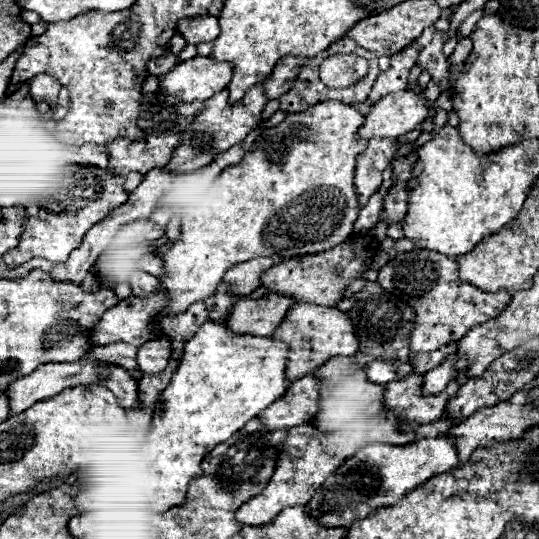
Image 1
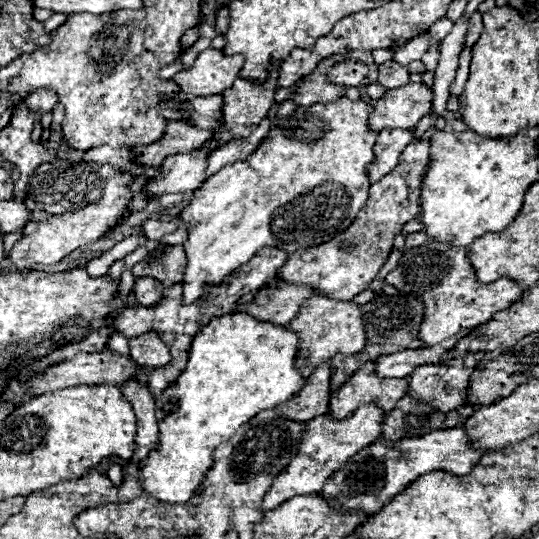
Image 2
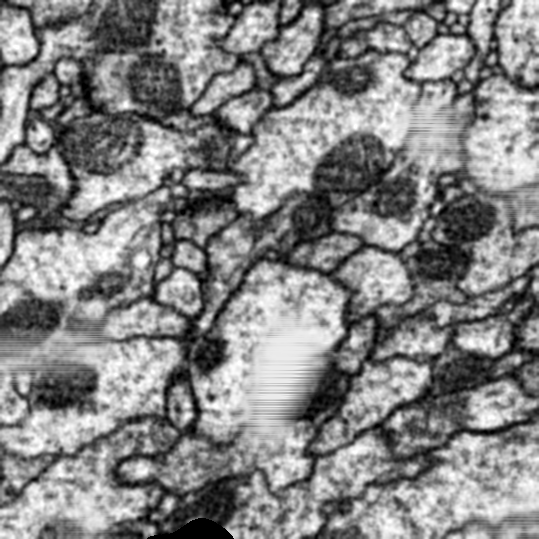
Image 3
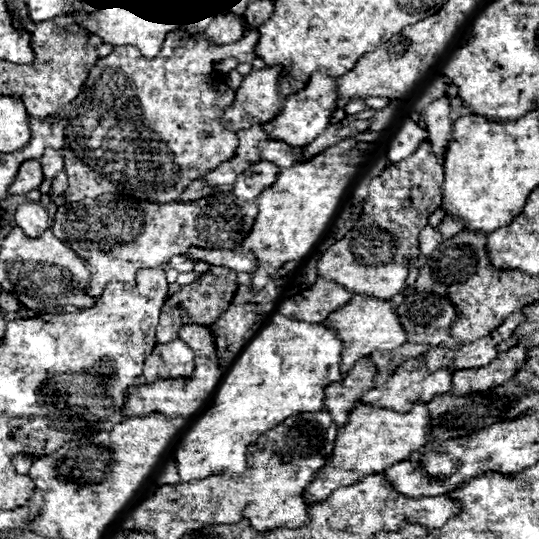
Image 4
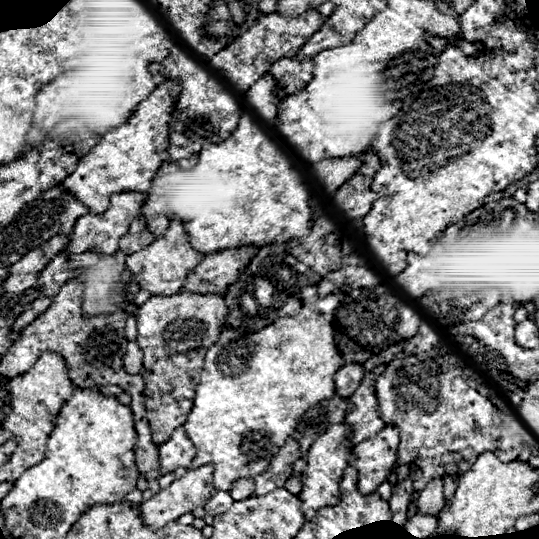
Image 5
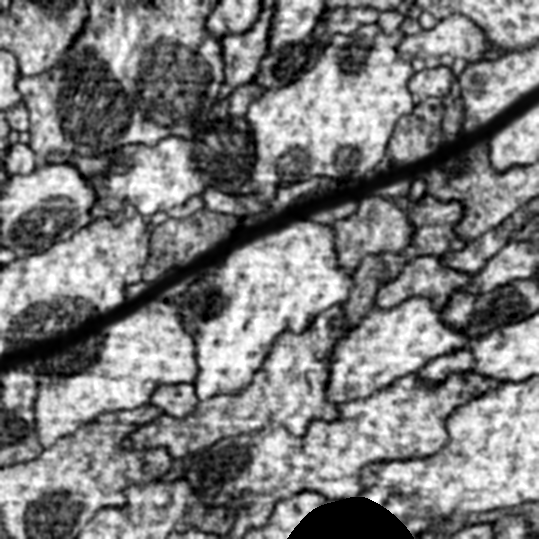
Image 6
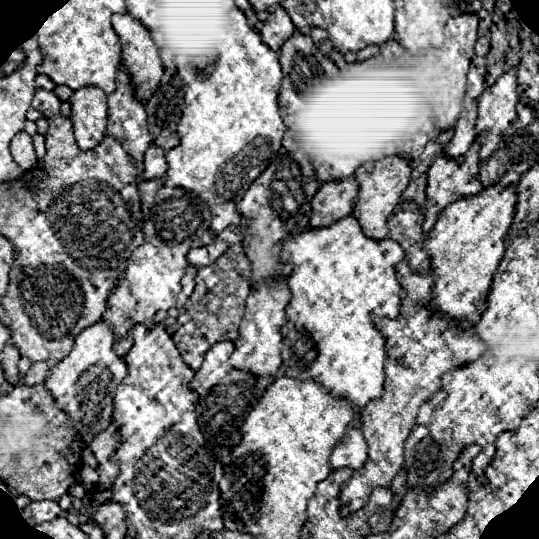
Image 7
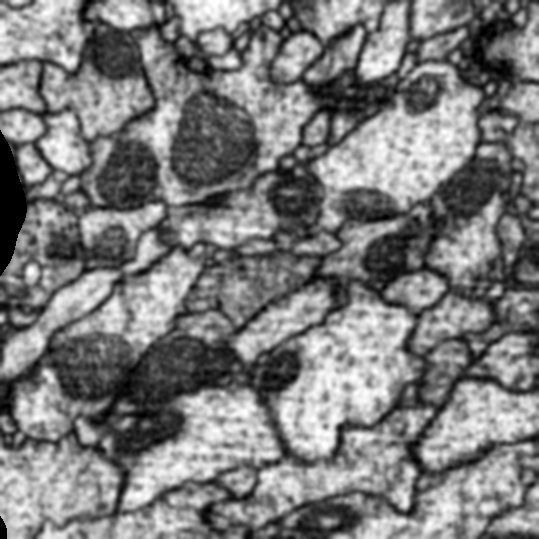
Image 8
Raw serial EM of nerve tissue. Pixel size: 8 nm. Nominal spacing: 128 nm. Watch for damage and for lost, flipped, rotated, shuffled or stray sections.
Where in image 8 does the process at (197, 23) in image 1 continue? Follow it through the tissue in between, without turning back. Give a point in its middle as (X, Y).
(217, 43)

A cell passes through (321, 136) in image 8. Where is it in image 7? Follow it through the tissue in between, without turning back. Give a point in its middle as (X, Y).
(156, 162)

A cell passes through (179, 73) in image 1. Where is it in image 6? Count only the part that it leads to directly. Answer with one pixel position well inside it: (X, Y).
(239, 9)

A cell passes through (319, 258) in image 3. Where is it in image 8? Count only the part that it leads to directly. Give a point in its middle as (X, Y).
(421, 291)

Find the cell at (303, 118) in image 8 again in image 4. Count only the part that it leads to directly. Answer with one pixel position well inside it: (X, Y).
(143, 128)

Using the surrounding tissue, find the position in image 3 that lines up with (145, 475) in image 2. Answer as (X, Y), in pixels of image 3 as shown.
(174, 432)

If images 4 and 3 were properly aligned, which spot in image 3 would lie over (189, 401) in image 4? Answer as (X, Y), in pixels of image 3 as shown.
(188, 319)

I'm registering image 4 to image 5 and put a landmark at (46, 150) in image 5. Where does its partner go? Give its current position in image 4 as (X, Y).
(462, 466)

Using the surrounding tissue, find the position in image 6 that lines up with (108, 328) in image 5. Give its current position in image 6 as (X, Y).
(430, 188)

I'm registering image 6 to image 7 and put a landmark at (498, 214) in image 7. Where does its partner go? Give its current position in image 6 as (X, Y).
(459, 331)

